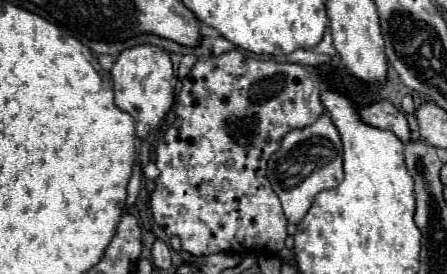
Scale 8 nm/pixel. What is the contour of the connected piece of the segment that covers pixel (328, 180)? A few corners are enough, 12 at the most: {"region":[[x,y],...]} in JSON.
{"region":[[327,114],[285,134],[267,178],[289,222],[343,180]]}

